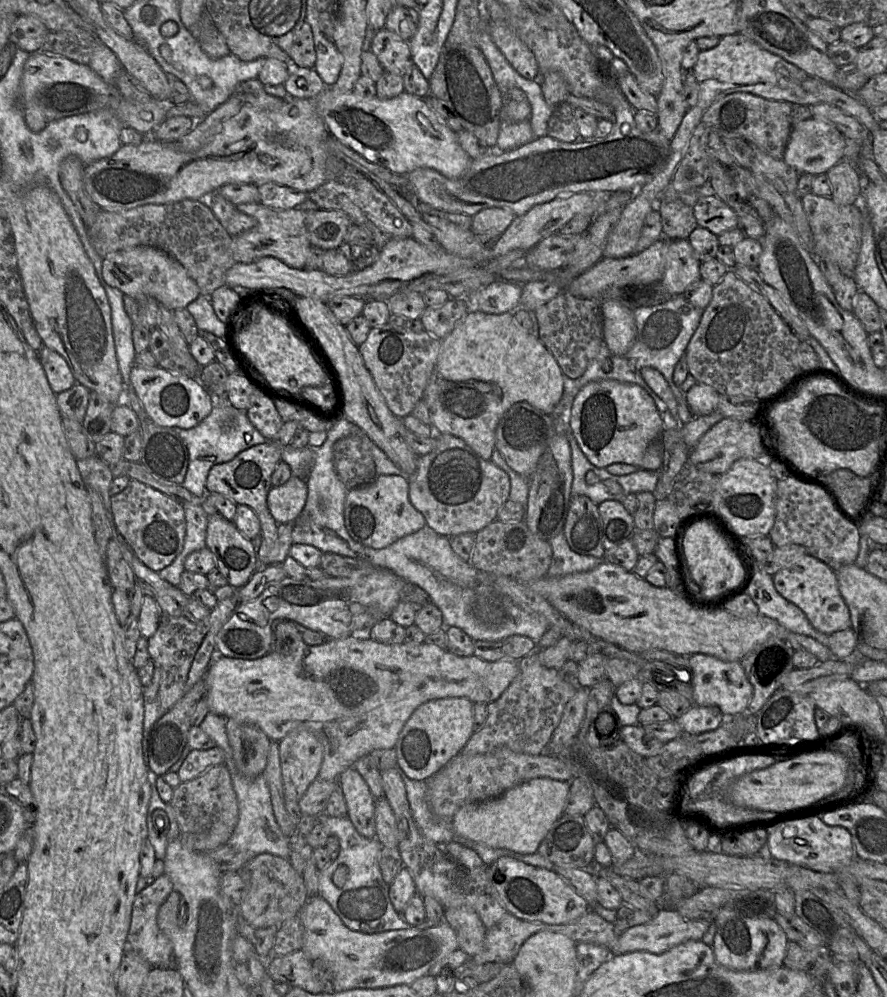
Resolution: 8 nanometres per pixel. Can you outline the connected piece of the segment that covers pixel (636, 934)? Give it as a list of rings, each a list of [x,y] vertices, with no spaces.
[[[660,908],[657,914],[646,924],[634,926],[618,935],[609,948],[611,955],[620,955],[630,952],[649,952],[661,954],[688,940],[701,940],[712,945],[717,927],[712,921],[690,920],[681,916],[675,909]]]

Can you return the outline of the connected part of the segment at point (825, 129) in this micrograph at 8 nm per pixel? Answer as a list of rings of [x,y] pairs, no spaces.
[[[813,117],[792,126],[782,160],[800,174],[825,174],[842,160],[846,141],[846,137],[835,126]]]

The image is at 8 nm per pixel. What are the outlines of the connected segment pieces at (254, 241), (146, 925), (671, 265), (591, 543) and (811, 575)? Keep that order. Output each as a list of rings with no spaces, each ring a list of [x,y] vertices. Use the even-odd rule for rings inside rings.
[[[260,203],[238,204],[235,207],[240,213],[252,216],[257,221],[256,226],[251,230],[239,236],[232,237],[232,253],[236,263],[250,263],[263,257],[273,257],[291,268],[299,270],[305,268],[308,252],[312,247],[305,227],[306,211],[298,209],[275,209],[265,207]]]
[[[163,874],[154,882],[136,894],[129,933],[127,936],[127,951],[132,951],[144,958],[152,968],[175,968],[173,959],[173,944],[160,930],[157,924],[157,914],[160,906],[174,891],[171,879]]]
[[[687,239],[670,240],[661,284],[672,296],[683,295],[689,285],[702,279],[700,263]]]
[[[572,495],[563,534],[570,548],[604,560],[606,548],[598,505],[584,495]]]
[[[806,553],[772,577],[778,593],[798,606],[818,631],[830,635],[851,628],[849,609],[839,590],[837,573],[823,561]]]

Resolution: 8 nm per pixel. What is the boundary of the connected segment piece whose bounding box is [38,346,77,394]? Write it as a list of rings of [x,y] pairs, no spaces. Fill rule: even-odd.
[[[44,346],[38,351],[38,356],[55,394],[68,390],[77,383],[70,366],[58,352]]]

